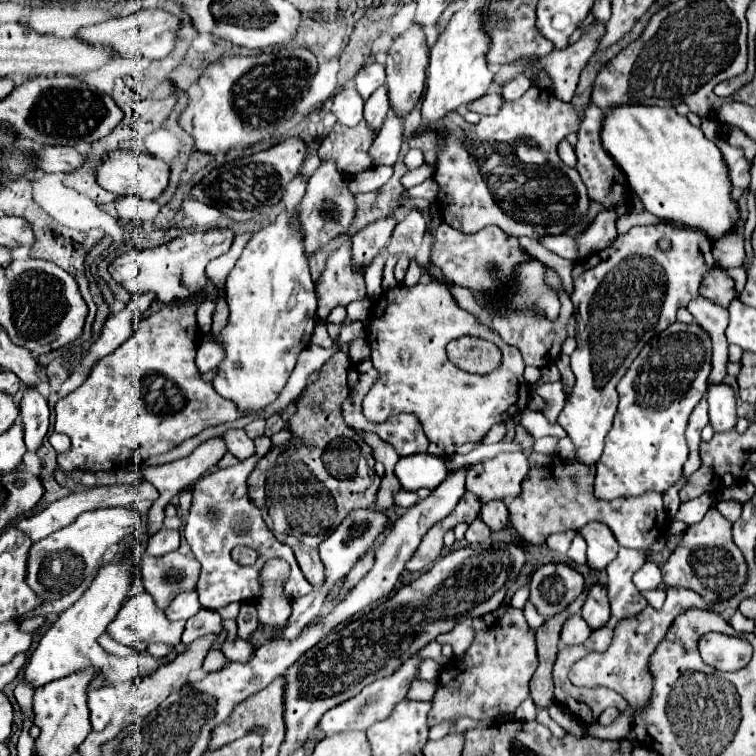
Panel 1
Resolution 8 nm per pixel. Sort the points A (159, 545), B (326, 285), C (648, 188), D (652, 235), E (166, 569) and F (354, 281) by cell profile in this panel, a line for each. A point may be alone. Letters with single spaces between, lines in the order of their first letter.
A
B F
C
D
E

